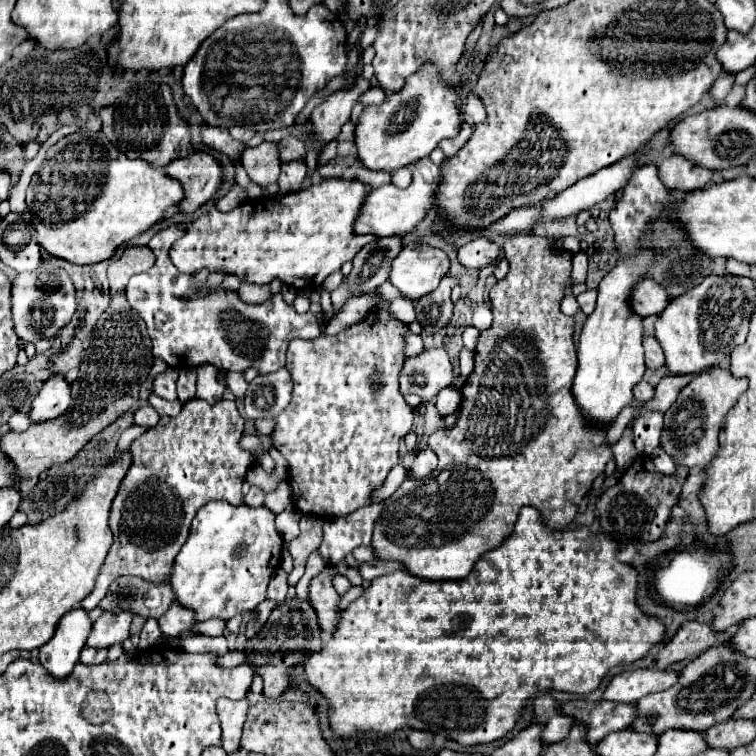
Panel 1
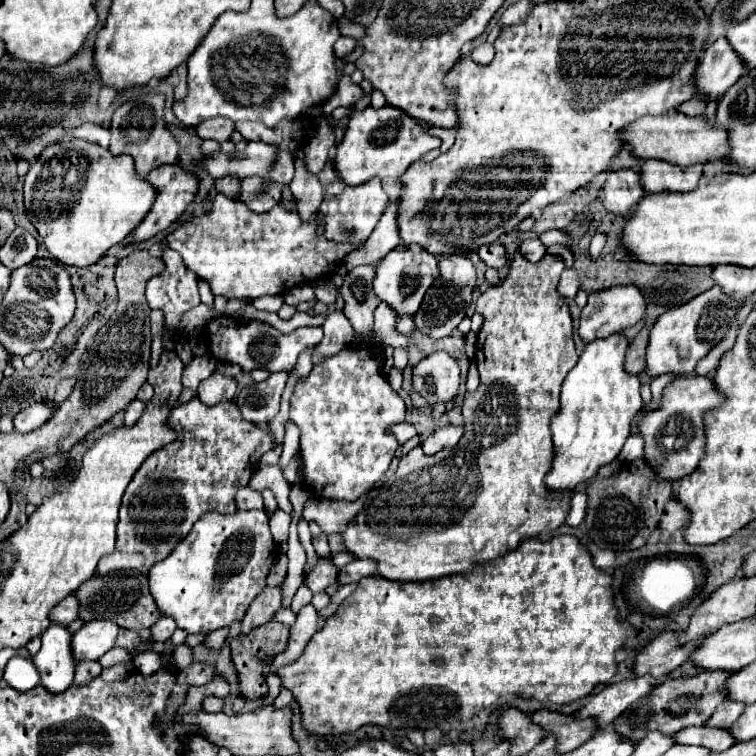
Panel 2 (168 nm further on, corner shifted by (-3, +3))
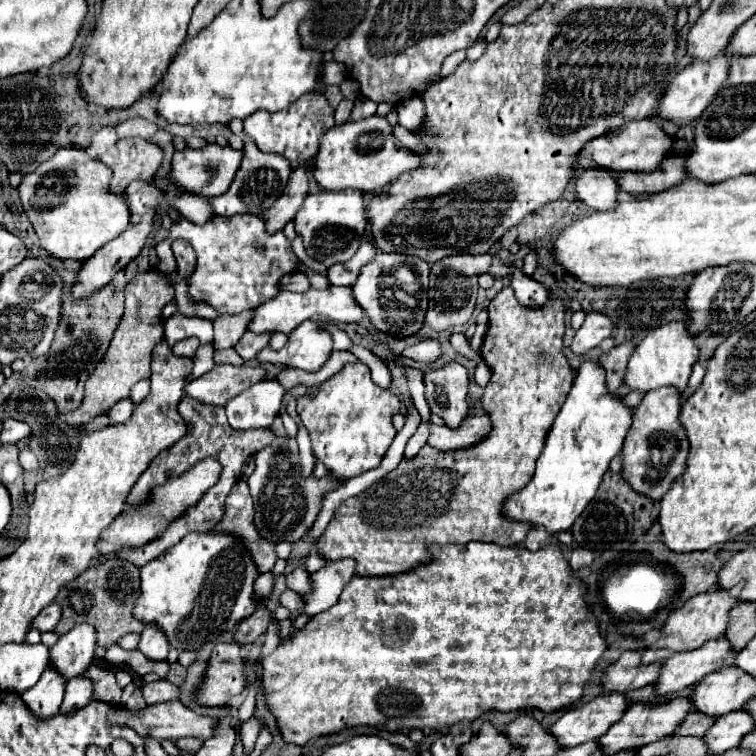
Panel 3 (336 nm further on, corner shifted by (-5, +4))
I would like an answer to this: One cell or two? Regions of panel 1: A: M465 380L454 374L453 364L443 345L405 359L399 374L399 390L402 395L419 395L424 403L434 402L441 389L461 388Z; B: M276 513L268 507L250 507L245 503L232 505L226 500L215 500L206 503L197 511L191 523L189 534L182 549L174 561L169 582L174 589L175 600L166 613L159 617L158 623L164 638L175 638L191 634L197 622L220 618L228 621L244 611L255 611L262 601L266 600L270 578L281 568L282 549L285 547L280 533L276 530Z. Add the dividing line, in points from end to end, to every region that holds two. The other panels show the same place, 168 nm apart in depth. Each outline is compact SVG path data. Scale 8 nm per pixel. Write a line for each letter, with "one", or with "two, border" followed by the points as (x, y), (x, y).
A: one
B: two, border (175, 600), (189, 607), (194, 612), (194, 618), (197, 621)

